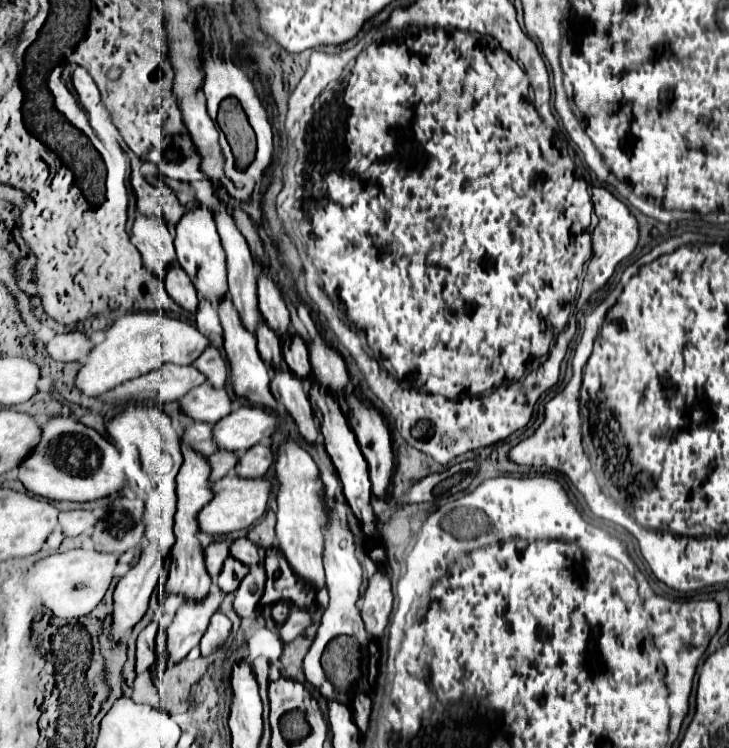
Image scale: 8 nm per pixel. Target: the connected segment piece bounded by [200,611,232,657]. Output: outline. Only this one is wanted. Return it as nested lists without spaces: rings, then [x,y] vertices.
[[[218,611],[216,615],[212,615],[208,631],[200,639],[200,651],[202,651],[204,657],[210,655],[210,653],[214,653],[226,641],[226,637],[230,633],[230,627],[232,627],[232,623],[230,623],[230,619],[224,613]]]

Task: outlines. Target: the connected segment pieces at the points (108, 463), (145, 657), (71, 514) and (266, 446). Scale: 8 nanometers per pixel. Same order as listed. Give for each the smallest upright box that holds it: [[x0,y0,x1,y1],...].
[[18,417,140,501],[136,621,158,673],[58,511,96,537],[234,441,274,477]]

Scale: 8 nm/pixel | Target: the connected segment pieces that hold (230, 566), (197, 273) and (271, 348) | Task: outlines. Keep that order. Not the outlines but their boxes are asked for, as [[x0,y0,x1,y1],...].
[[218,557,248,593],[176,209,228,305],[256,323,284,367]]

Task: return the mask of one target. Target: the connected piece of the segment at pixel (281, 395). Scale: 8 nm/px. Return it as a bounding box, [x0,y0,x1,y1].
[270,367,320,445]

